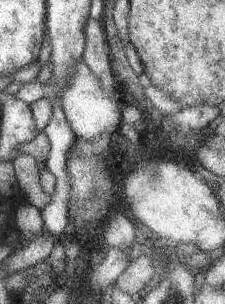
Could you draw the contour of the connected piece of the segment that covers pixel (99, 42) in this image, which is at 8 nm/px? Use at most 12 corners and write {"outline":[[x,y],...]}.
{"outline":[[101,22],[84,23],[82,60],[102,88],[116,85],[109,66],[110,47]]}

